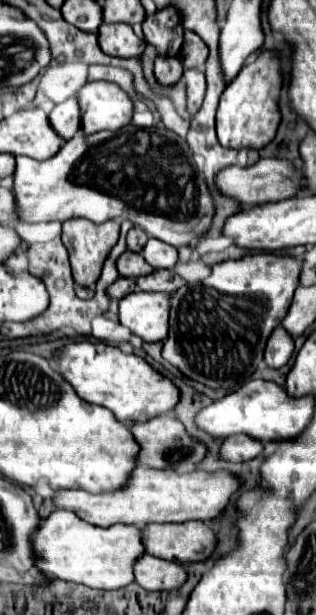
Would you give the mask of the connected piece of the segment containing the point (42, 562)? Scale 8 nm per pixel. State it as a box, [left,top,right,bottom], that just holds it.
[30,510,144,590]

